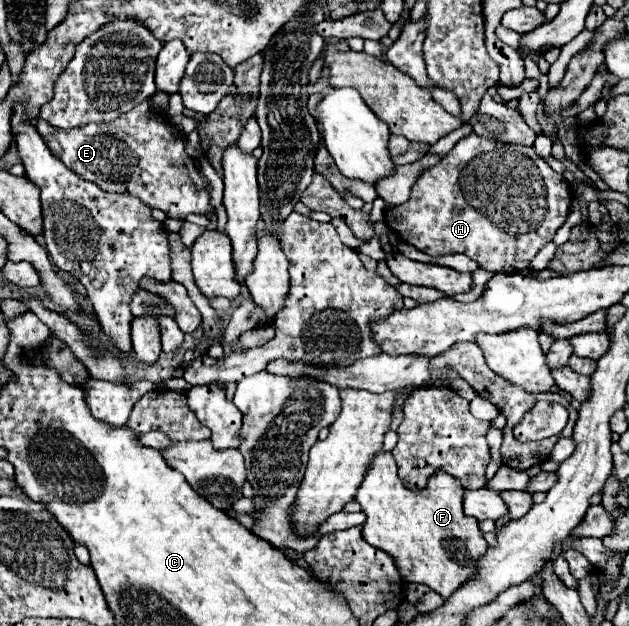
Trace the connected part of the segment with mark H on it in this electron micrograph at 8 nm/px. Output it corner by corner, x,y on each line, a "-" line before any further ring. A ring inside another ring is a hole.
465,136
455,144
455,148
443,156
435,166
425,168
405,204
387,208
385,224
399,234
399,238
417,250
441,256
463,252
475,260
481,268
491,272
521,272
529,266
531,258
553,240
557,228
567,220
571,208
571,186
555,172
533,148
509,146
497,140
485,140
479,136

